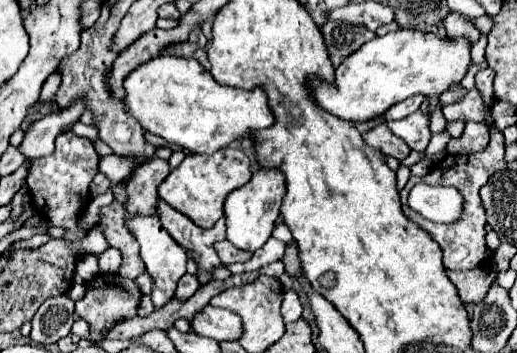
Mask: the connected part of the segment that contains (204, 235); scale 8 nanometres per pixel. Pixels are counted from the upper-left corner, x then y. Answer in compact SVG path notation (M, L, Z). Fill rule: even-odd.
M158 198L156 216L160 218L160 222L168 230L168 234L174 240L178 240L184 250L192 252L192 258L198 262L196 276L198 276L200 284L206 284L210 280L210 270L222 264L212 246L218 240L226 240L226 218L220 218L214 224L214 228L204 230L204 228L196 226L184 214L180 214L178 210L172 210L162 198Z

